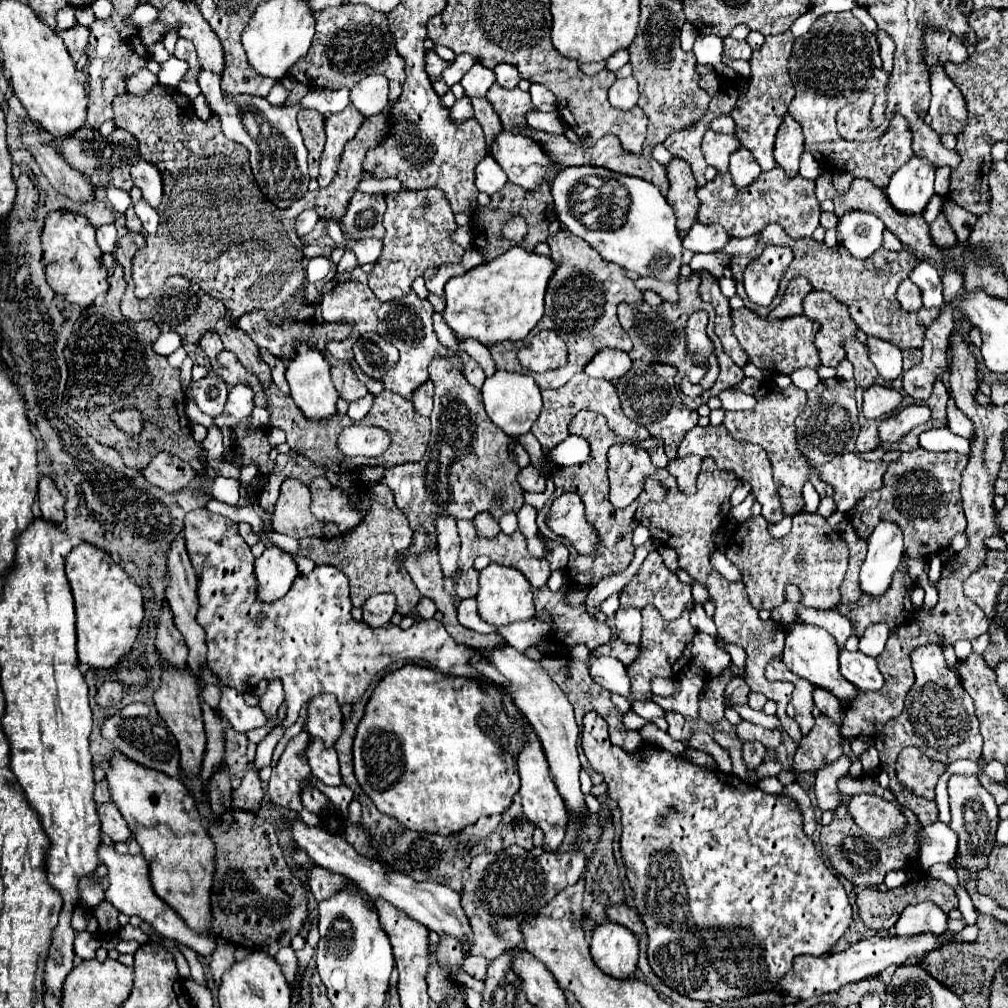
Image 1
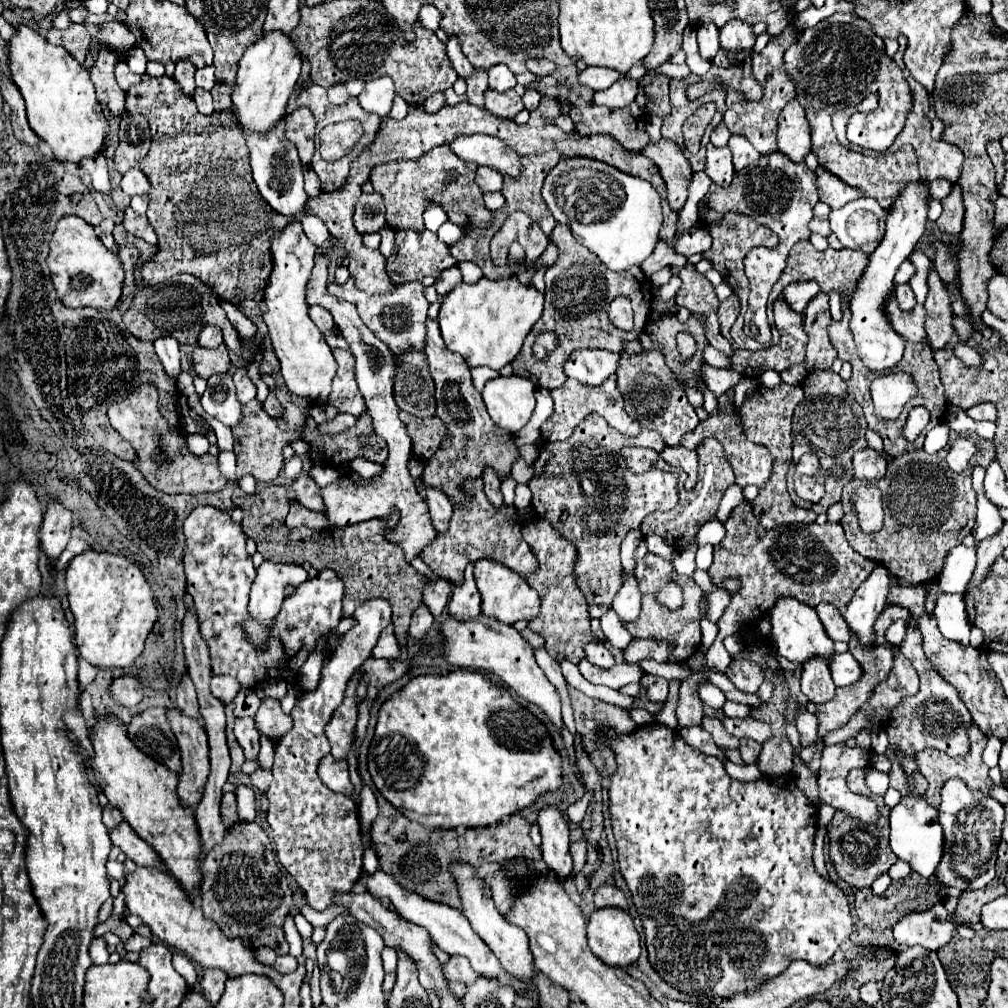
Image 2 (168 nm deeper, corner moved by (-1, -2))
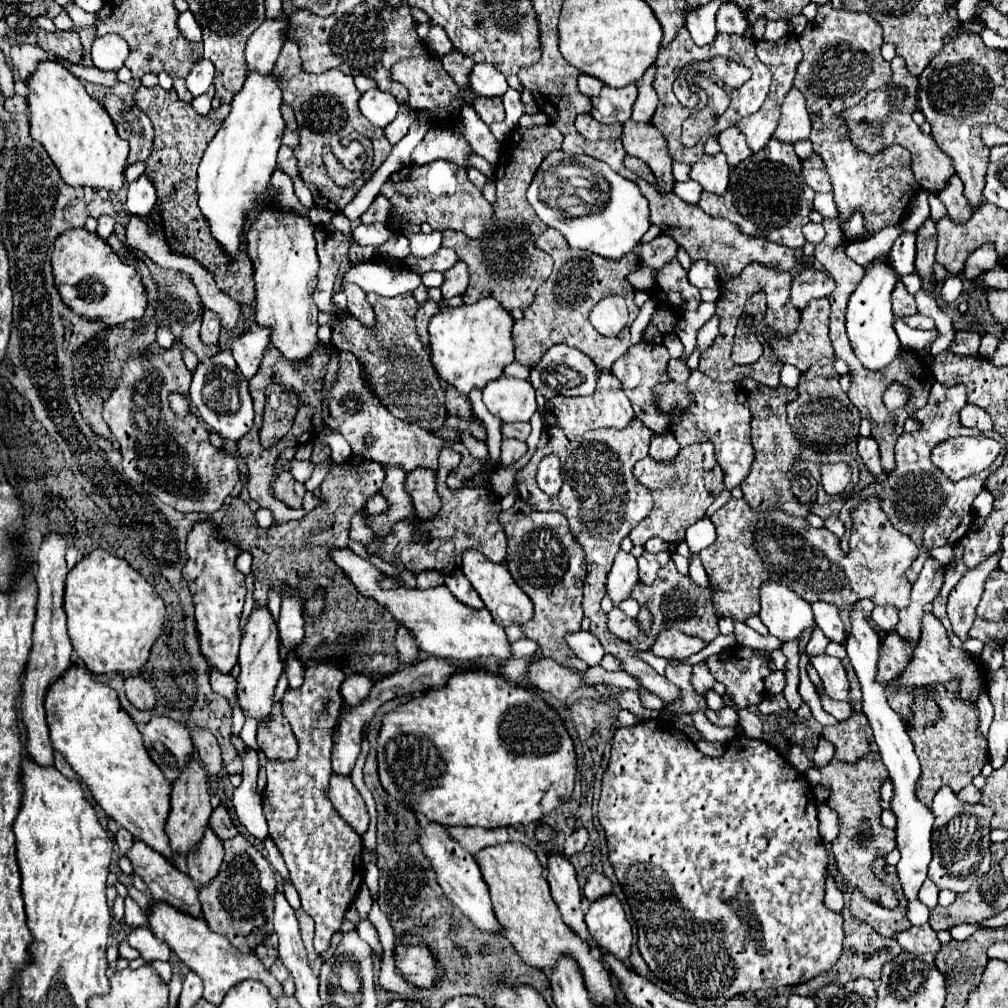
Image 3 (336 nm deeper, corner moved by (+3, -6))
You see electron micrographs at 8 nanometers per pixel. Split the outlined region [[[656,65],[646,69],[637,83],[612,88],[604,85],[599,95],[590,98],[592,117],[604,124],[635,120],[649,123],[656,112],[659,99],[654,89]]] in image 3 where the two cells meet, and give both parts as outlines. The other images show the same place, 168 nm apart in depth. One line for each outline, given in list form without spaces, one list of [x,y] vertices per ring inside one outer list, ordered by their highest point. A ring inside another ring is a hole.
[[[652,64],[637,81],[637,96],[631,109],[631,120],[637,123],[649,123],[659,103],[658,94],[653,86],[656,78],[655,68],[656,65]]]
[[[637,83],[612,88],[604,85],[599,95],[590,98],[592,117],[604,124],[631,120],[631,109],[637,96]]]

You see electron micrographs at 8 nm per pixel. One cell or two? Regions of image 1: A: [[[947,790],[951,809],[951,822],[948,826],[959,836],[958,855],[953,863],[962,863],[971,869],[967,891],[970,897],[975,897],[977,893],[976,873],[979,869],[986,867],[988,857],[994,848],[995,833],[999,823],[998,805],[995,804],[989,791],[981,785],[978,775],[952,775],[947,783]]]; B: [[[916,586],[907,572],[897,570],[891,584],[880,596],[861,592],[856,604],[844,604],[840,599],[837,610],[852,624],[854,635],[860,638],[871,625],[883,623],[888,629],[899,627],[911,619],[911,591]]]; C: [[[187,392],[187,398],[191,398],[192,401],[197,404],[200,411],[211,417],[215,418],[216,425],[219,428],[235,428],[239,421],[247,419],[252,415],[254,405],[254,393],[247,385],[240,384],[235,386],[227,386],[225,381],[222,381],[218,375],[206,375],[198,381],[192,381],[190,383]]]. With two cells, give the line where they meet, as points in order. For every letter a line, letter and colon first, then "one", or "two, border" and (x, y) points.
A: one
B: one
C: two, border (230, 386), (223, 409), (216, 418)

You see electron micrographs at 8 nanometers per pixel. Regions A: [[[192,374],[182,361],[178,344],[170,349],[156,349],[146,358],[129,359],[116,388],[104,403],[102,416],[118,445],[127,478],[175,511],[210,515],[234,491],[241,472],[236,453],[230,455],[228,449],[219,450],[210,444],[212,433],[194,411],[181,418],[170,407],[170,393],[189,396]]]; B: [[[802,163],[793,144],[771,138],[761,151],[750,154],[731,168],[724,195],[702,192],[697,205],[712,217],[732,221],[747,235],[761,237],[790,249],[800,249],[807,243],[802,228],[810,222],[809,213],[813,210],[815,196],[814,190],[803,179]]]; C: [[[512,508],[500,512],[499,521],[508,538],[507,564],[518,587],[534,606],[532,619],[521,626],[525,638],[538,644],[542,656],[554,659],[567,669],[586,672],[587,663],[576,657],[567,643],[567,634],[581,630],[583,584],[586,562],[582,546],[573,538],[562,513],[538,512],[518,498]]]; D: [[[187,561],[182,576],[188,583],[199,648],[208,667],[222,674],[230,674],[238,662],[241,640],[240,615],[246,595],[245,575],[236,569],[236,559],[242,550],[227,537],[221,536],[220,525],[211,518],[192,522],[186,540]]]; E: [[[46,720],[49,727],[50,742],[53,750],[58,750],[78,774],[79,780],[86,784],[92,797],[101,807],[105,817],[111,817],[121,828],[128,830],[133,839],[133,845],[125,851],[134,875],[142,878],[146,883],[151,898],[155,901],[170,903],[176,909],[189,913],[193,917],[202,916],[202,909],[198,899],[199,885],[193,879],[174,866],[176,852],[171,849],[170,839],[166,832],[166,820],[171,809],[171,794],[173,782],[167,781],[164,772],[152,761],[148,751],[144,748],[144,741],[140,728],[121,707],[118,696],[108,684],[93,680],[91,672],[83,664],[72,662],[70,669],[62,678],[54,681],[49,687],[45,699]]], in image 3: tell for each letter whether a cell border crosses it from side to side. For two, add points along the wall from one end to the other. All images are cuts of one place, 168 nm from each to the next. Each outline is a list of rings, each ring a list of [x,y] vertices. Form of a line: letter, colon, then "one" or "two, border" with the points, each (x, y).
A: one
B: one
C: one
D: one
E: two, border (135, 840), (145, 842), (173, 864)

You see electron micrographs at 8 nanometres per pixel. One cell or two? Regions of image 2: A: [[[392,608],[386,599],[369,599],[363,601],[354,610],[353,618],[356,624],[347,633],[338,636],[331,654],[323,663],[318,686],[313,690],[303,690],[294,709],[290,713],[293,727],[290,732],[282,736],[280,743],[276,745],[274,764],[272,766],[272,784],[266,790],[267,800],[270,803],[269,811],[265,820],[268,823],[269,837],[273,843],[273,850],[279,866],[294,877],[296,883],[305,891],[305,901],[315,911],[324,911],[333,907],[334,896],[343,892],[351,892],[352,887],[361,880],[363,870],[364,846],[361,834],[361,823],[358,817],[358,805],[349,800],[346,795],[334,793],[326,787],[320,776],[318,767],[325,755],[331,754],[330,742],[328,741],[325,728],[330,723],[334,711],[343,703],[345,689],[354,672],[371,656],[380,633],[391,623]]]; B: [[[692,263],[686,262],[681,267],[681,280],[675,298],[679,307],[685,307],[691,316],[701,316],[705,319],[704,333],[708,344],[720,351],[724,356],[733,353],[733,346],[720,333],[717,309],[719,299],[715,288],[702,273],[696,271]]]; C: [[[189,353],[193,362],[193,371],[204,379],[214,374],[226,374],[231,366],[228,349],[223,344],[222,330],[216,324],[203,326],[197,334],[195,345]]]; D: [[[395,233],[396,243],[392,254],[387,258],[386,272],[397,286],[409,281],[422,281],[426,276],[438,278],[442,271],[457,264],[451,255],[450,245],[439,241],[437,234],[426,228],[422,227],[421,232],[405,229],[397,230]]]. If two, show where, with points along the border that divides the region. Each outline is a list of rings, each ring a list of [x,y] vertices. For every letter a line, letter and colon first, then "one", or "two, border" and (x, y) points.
A: one
B: one
C: two, border (195, 345), (206, 348), (222, 345)
D: one

